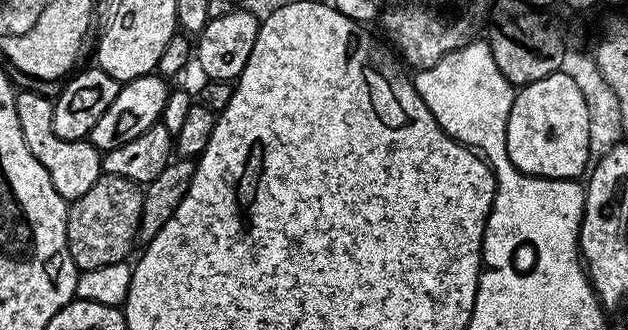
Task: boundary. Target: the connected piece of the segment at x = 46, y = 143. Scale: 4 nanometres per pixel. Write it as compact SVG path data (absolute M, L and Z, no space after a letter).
M16 93L16 110L18 111L18 127L22 127L22 139L26 139L26 147L30 147L30 155L46 167L46 175L50 175L50 183L54 183L54 191L71 203L86 195L90 187L102 175L102 153L94 148L91 141L67 141L54 135L53 102L48 101L40 93Z

